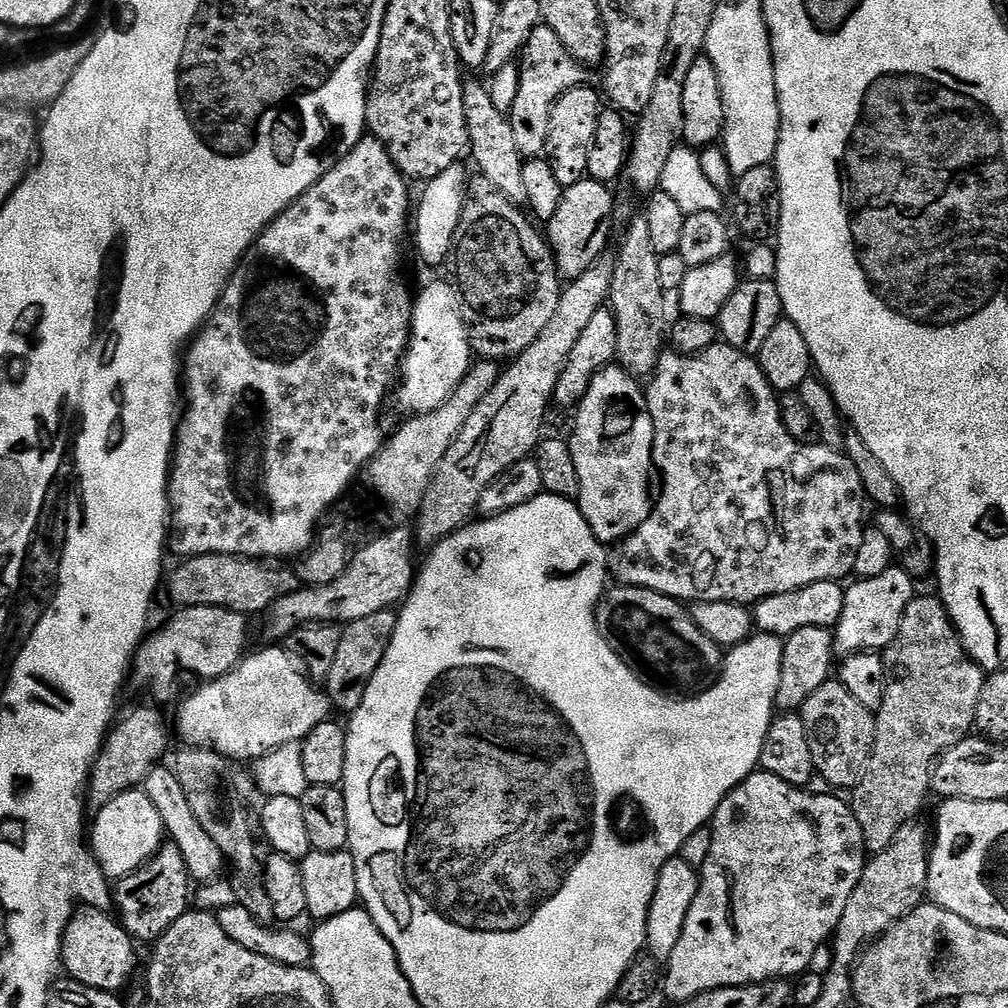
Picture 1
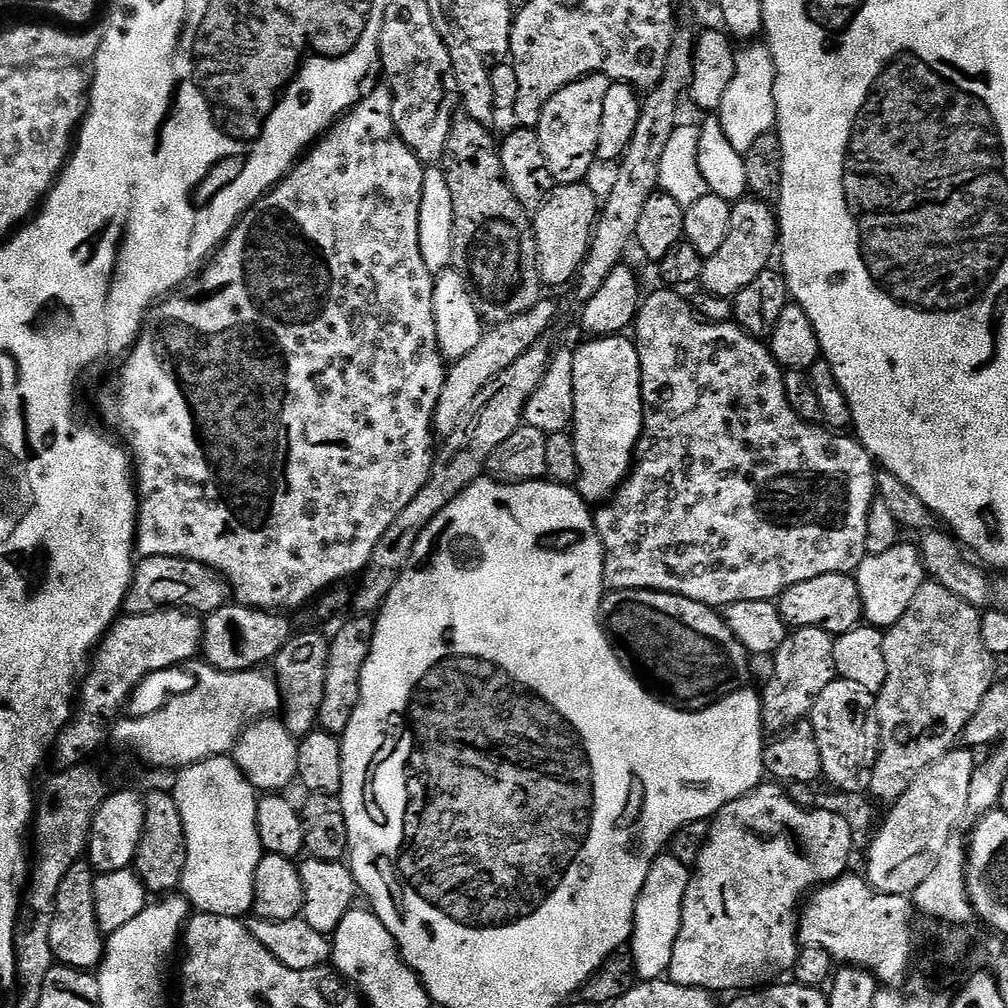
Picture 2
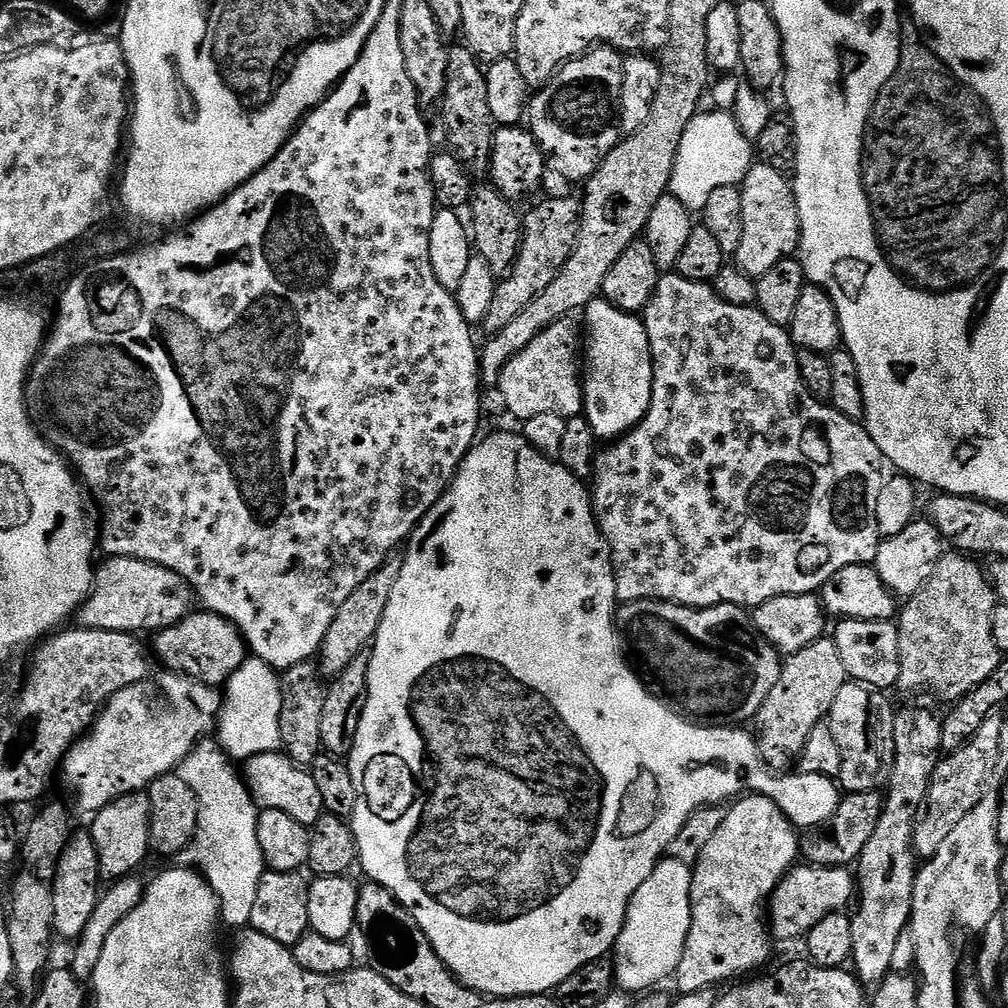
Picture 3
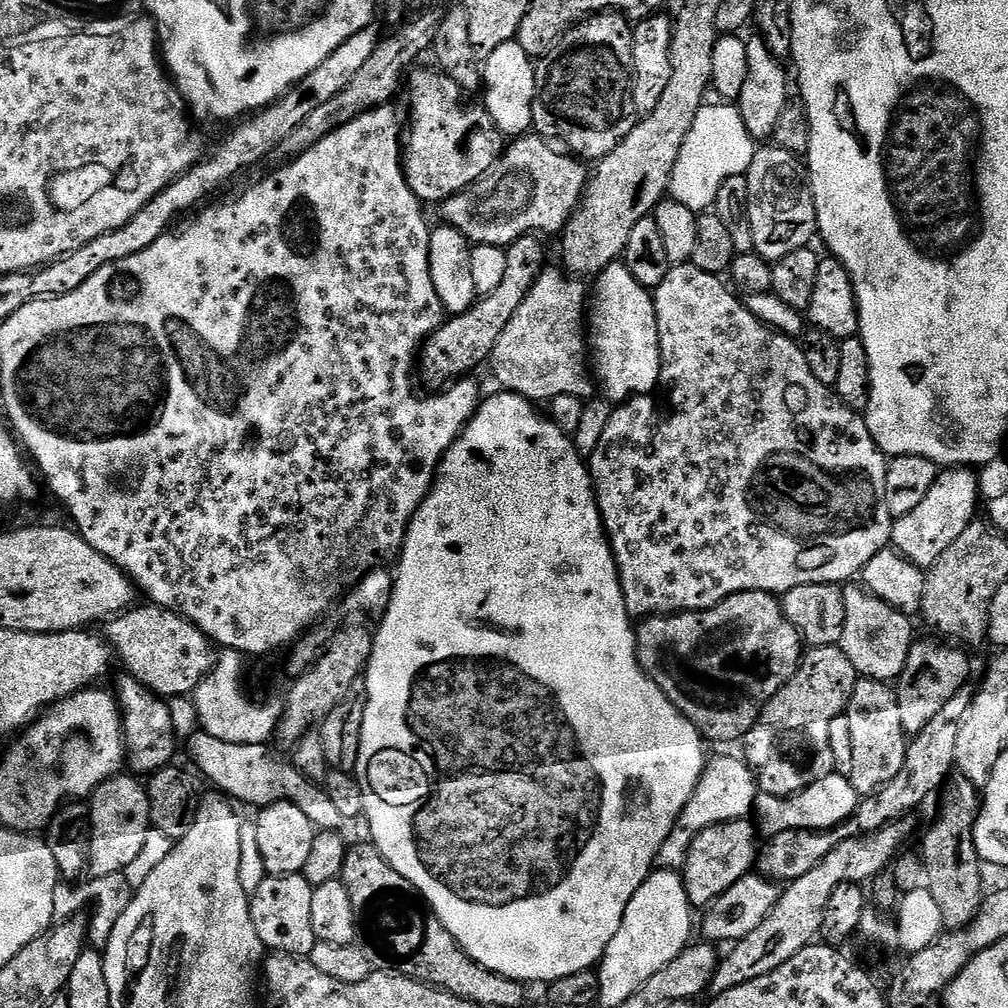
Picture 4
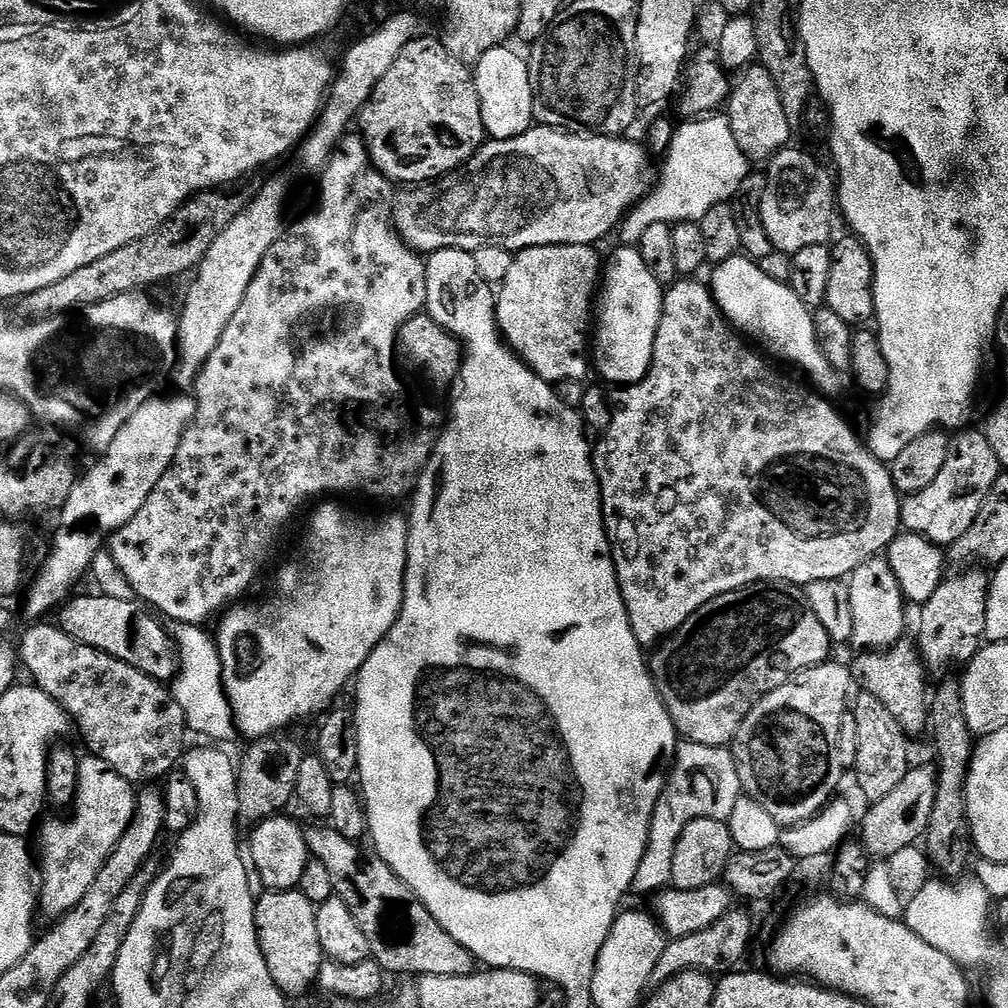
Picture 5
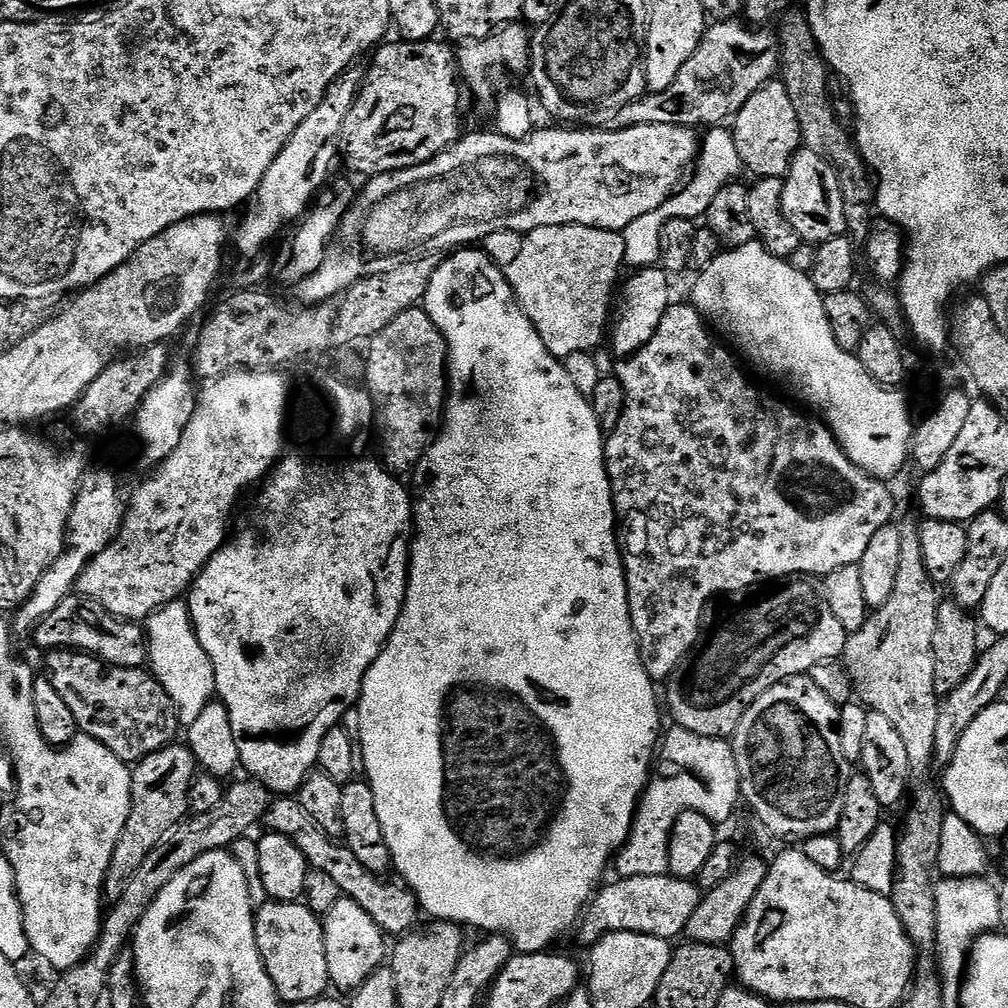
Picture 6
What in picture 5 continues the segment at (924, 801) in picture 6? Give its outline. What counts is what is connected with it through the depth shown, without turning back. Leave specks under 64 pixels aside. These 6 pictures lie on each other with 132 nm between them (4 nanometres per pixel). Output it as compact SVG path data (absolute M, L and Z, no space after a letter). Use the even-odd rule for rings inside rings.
M901 638L887 650L864 650L859 655L860 657L850 664L853 681L863 691L878 698L878 702L882 702L882 706L886 706L886 710L894 714L898 726L902 726L902 730L909 737L915 738L923 728L925 731L929 727L929 673L924 661L920 659L919 647L913 641L911 644L908 638Z

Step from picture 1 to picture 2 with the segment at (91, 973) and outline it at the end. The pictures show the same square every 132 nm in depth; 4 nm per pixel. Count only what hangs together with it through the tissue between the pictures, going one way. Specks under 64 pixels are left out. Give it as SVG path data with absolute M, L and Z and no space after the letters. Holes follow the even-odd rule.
M81 862L70 866L70 874L66 874L66 878L62 878L62 886L58 886L56 915L50 922L50 950L63 967L96 970L104 959L106 936L100 933L96 877L91 863Z

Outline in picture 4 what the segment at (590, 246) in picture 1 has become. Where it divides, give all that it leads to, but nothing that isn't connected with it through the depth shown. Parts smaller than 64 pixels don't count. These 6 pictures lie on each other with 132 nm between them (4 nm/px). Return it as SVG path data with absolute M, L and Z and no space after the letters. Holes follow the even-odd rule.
M533 234L507 245L504 248L506 274L497 288L487 293L486 299L477 299L464 312L449 315L440 327L424 339L418 353L418 380L421 385L424 383L428 387L425 389L443 390L449 384L472 374L483 360L485 363L491 357L492 348L498 346L498 338L502 338L502 330L506 330L506 322L510 322L510 318L546 267L544 244L540 240L543 239ZM484 300L488 300L488 304Z

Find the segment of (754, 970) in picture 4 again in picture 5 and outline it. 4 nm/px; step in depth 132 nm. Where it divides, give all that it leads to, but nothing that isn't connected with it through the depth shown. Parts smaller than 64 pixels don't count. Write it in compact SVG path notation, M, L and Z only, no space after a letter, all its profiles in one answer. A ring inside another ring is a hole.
M931 763L924 764L921 768L909 767L906 778L886 794L886 798L869 803L868 813L864 821L859 821L859 843L869 857L880 862L887 862L898 852L912 845L919 845L924 839L924 833L928 830L930 814L934 810L934 794L938 792L936 781L937 769Z

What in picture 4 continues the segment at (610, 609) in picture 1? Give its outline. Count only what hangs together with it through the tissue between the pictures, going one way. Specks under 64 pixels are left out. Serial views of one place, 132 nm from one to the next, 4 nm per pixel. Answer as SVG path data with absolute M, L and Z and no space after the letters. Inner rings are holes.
M739 592L733 596L728 596L722 602L718 602L713 608L705 608L702 612L678 612L649 616L641 619L635 625L634 631L636 634L636 660L644 669L649 680L656 683L658 690L662 690L662 694L666 694L670 703L700 731L701 737L705 741L717 740L720 744L728 744L731 740L743 741L744 735L756 725L756 720L760 716L760 709L776 697L778 690L782 690L784 683L795 674L802 655L802 641L799 630L784 616L781 601L770 592Z

